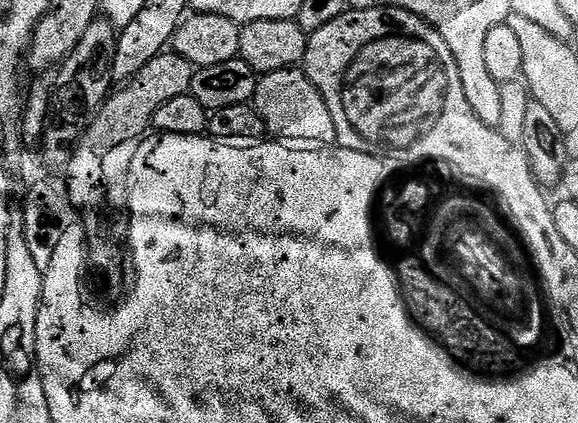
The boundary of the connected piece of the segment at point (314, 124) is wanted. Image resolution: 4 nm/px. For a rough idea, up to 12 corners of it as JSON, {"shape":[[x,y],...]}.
{"shape":[[299,67],[263,73],[254,107],[273,141],[333,139],[330,106]]}

